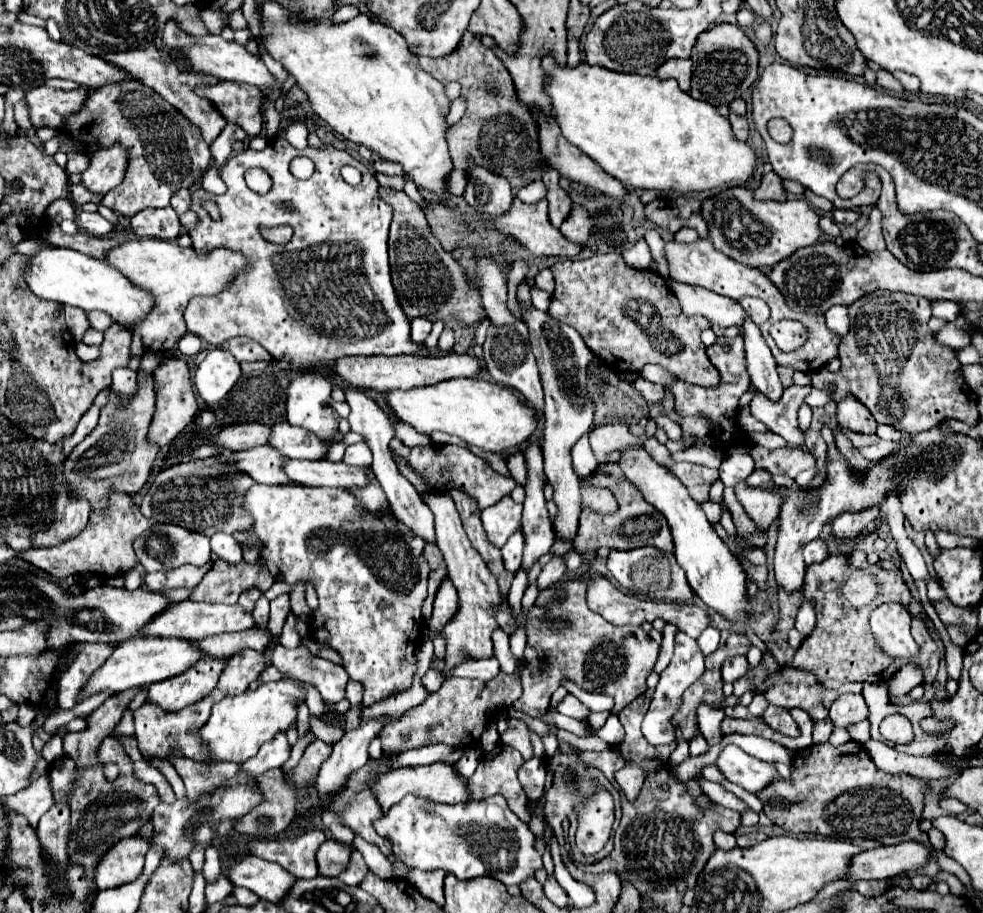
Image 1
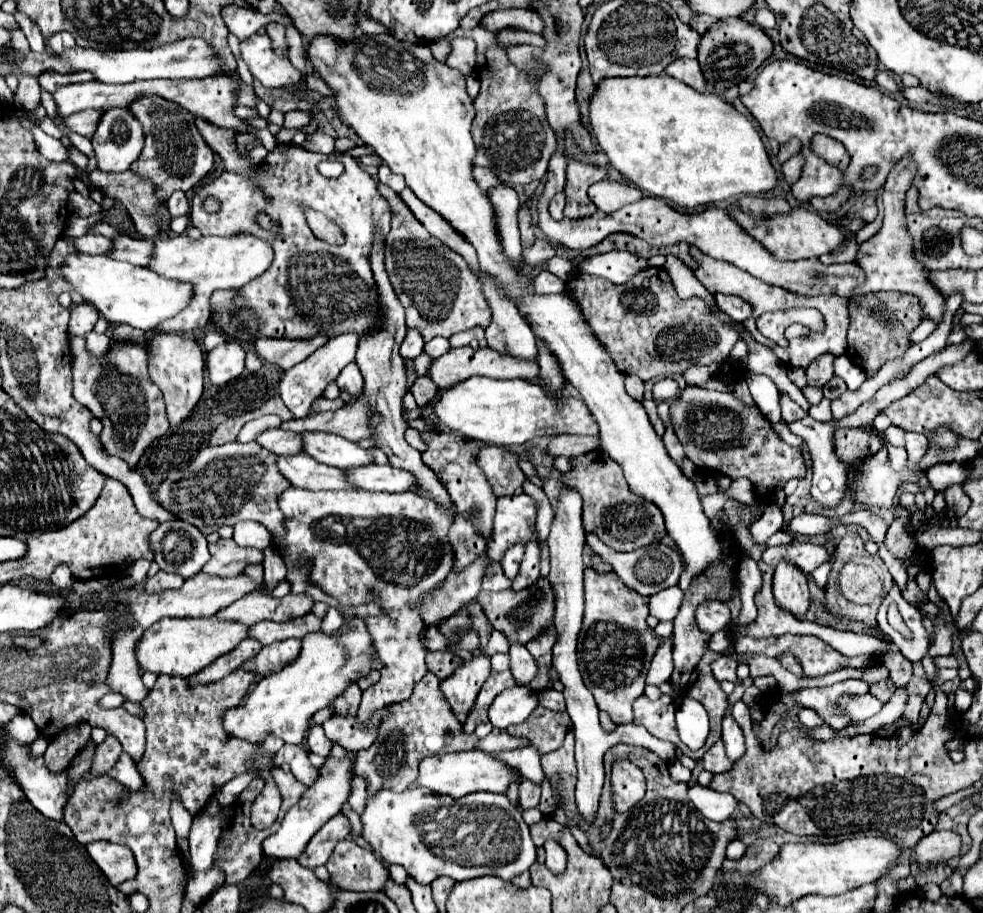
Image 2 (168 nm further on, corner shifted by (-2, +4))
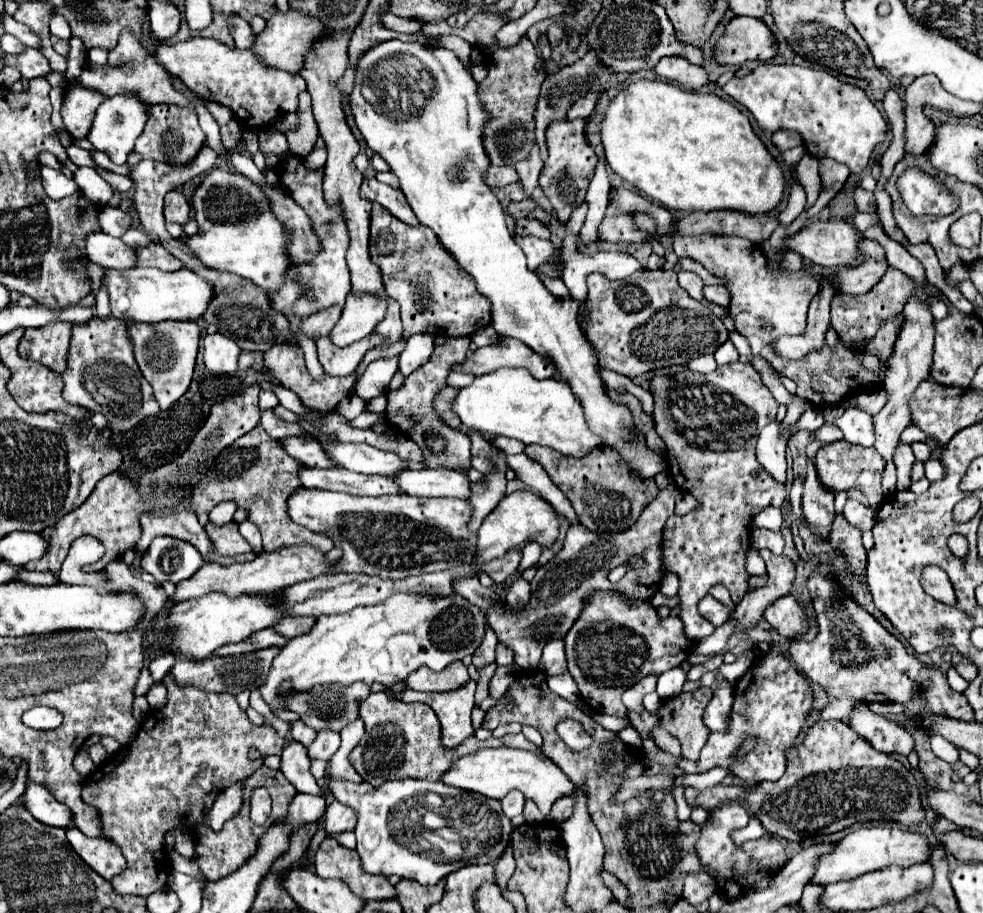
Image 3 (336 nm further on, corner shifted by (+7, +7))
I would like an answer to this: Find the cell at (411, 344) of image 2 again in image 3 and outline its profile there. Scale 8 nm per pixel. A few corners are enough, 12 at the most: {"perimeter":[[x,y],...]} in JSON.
{"perimeter":[[398,355],[372,361],[354,393],[362,399],[384,395]]}

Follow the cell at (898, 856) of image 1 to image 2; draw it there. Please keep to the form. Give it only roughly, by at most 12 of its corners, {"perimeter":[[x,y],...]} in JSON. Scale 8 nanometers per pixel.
{"perimeter":[[935,830],[921,838],[915,856],[935,868],[961,854],[961,836]]}

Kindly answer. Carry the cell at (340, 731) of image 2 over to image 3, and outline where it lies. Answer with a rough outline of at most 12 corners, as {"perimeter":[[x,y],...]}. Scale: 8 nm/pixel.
{"perimeter":[[318,733],[308,755],[328,761],[340,747],[340,733]]}

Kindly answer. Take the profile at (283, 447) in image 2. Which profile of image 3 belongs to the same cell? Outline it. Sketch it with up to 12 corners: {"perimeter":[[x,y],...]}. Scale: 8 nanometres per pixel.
{"perimeter":[[314,435],[284,437],[280,445],[306,467],[336,467]]}

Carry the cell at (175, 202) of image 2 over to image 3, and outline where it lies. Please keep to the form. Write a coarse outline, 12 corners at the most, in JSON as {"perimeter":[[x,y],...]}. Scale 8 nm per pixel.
{"perimeter":[[168,191],[164,217],[184,225],[190,205],[180,191]]}

